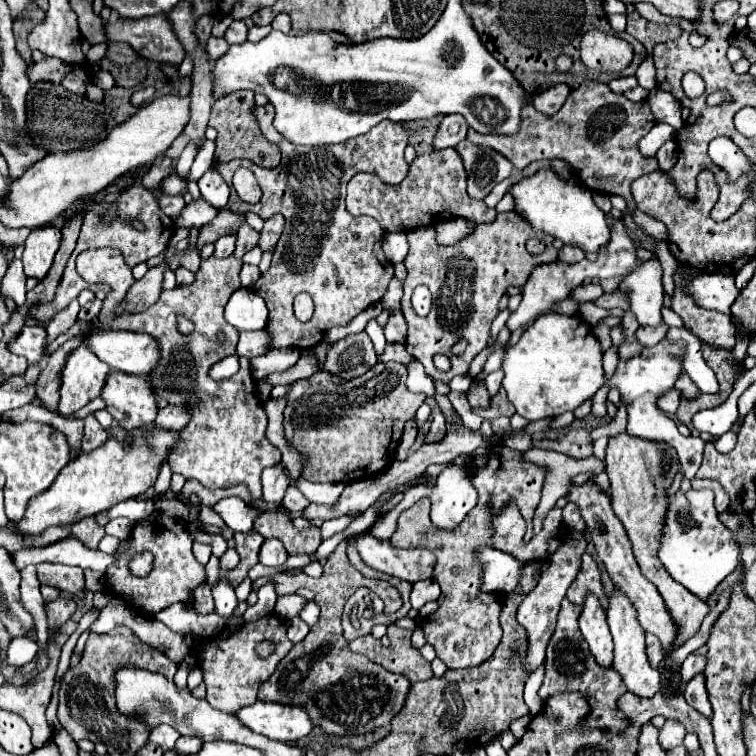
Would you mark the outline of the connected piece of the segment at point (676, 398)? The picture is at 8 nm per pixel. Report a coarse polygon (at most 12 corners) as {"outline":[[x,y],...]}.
{"outline":[[676,389],[660,399],[660,407],[670,415],[676,413],[680,405],[680,395]]}

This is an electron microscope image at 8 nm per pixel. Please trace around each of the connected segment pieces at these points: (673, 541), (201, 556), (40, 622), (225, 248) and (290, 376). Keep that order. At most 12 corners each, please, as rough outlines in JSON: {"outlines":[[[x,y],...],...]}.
{"outlines":[[[714,491],[670,497],[666,571],[706,601],[738,567]],[[194,543],[194,557],[206,565],[212,547],[206,543]],[[36,567],[22,571],[22,603],[36,621],[36,643],[46,649],[46,601]],[[224,235],[214,243],[216,257],[234,253],[236,235]],[[316,353],[302,355],[294,367],[272,373],[270,385],[292,385],[320,371]]]}

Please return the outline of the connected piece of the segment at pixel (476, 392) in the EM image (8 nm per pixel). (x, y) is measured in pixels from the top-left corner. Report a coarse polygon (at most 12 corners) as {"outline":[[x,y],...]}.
{"outline":[[474,381],[466,397],[472,409],[488,409],[490,393],[484,381]]}

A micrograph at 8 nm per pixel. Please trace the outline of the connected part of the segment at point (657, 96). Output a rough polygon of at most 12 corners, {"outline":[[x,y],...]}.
{"outline":[[656,87],[648,103],[658,123],[676,131],[684,121],[680,103],[670,93]]}

